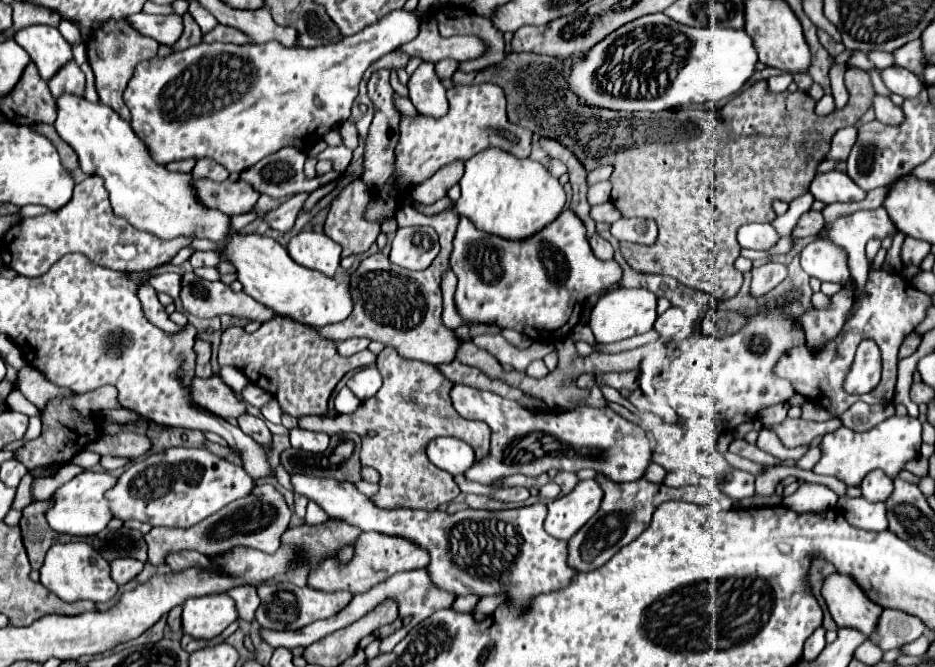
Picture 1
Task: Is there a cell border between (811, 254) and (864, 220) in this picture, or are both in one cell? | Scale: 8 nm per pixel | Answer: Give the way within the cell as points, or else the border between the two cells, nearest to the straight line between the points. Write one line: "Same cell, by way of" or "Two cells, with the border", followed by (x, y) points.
Two cells, with the border (828, 238), (832, 239), (832, 241), (836, 243), (837, 246), (843, 247), (845, 249), (845, 252), (848, 254), (848, 267), (852, 277)

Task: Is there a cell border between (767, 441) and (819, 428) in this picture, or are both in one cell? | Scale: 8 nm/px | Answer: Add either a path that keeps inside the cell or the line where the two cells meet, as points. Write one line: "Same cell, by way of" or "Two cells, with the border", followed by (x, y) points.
Two cells, with the border (769, 427), (770, 430), (776, 433), (777, 437), (779, 437), (783, 445), (785, 445), (786, 447), (794, 448), (799, 446), (809, 446)

